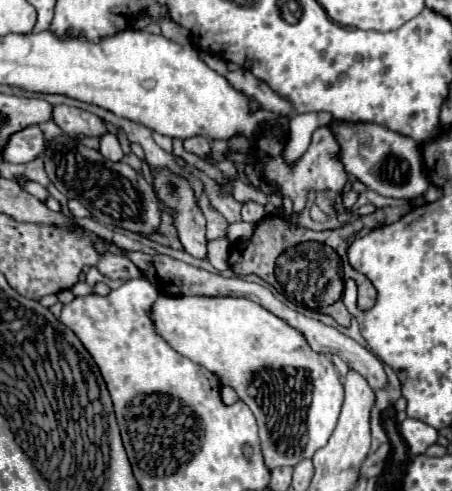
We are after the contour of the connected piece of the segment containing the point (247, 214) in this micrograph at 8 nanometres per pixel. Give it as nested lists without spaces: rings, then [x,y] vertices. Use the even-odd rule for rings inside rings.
[[[246,201],[242,205],[242,219],[248,223],[258,223],[264,219],[264,205],[256,203],[256,201]]]

